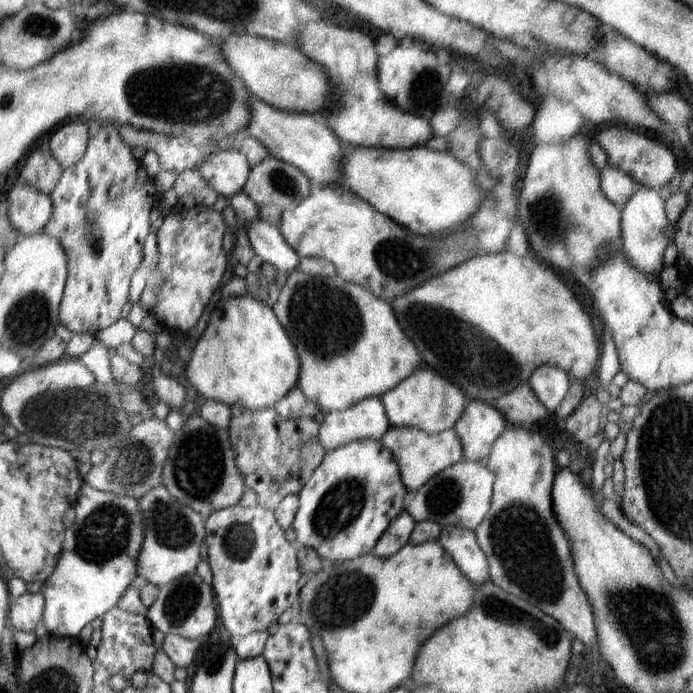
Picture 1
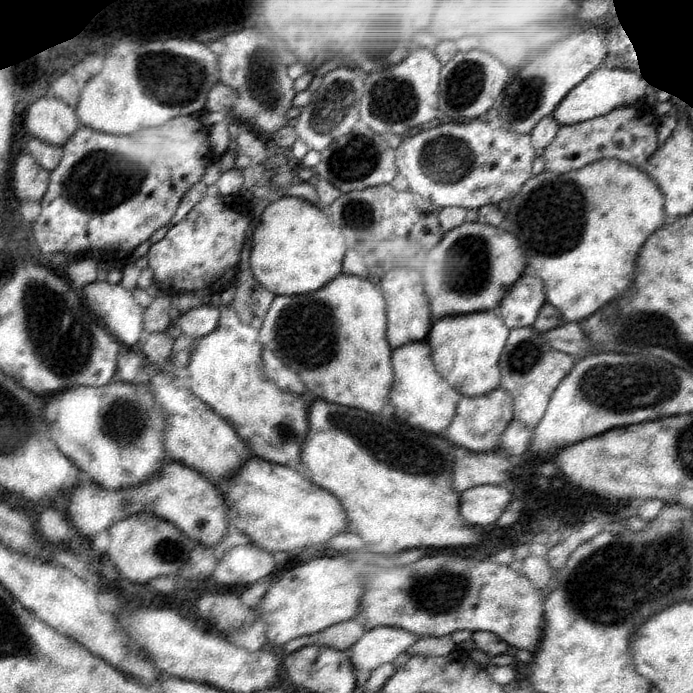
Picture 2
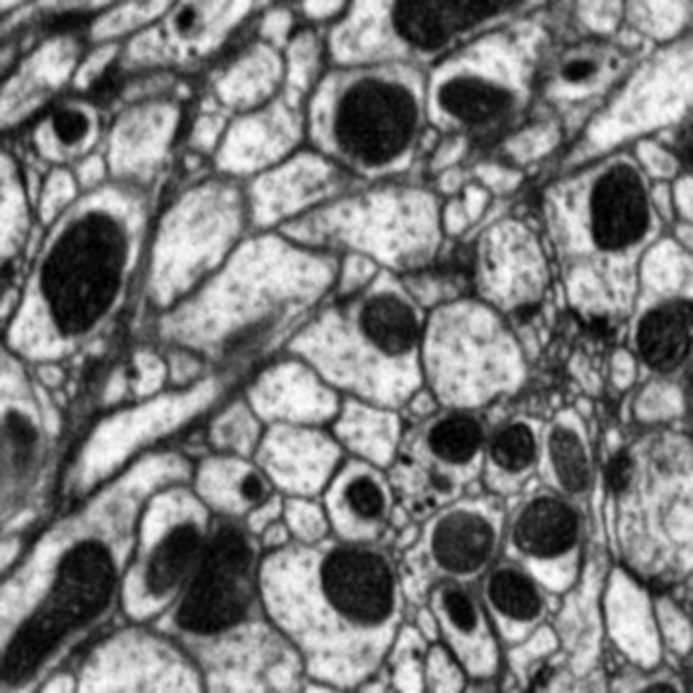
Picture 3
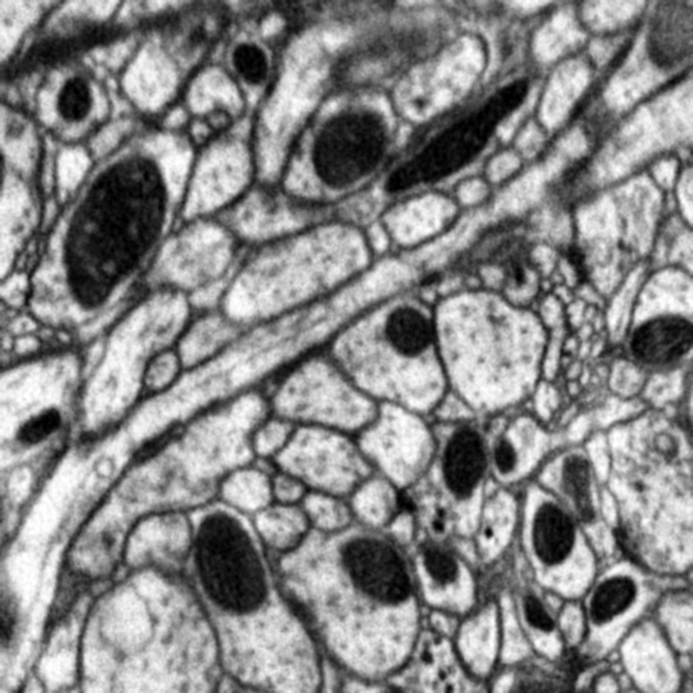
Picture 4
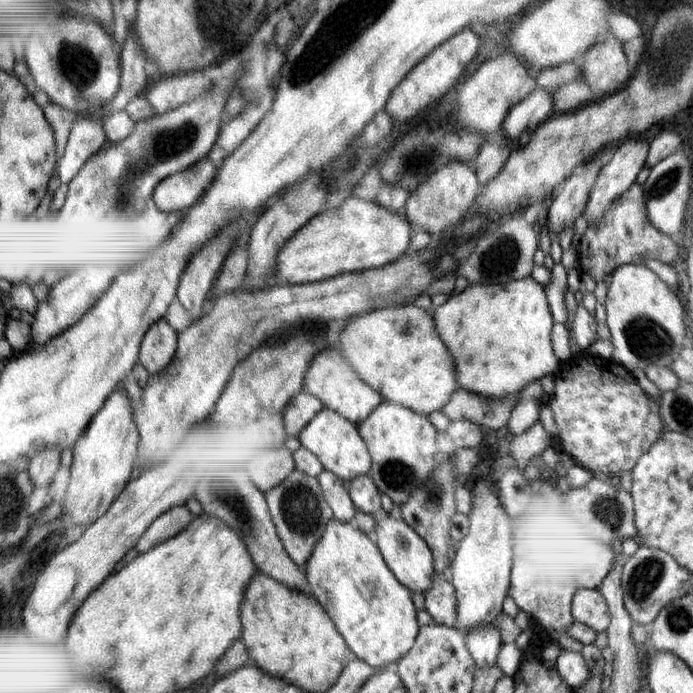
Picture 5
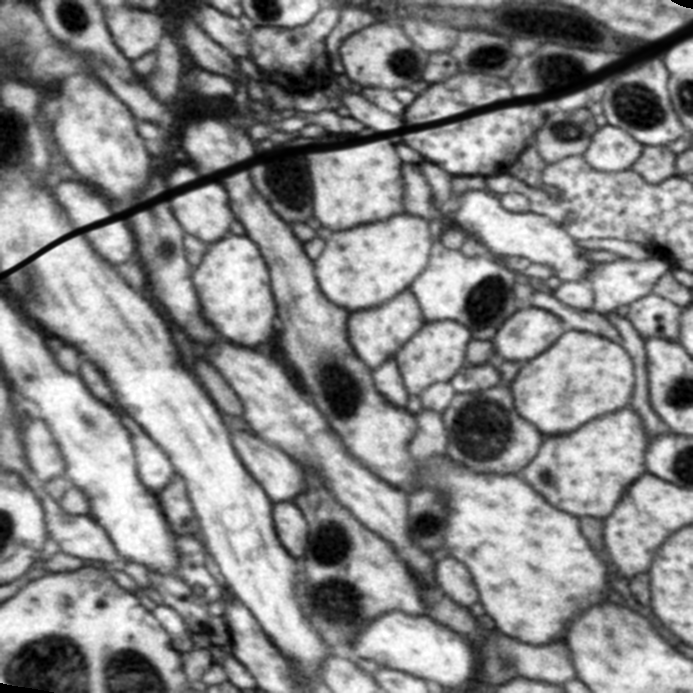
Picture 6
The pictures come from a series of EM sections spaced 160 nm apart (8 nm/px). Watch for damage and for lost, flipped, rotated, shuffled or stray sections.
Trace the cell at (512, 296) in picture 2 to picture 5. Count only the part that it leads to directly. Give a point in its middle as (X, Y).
(337, 494)

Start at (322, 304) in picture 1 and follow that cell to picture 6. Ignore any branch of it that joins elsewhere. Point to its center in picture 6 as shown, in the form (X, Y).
(362, 266)

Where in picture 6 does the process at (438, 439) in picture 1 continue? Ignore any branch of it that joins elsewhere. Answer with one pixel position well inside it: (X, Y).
(438, 353)

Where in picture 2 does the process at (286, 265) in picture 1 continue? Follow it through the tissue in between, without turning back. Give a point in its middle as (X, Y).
(196, 321)

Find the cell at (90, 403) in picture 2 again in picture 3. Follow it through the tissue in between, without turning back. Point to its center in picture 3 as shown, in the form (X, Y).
(370, 119)

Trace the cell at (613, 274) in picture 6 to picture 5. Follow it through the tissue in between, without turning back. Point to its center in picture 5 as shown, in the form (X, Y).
(484, 645)

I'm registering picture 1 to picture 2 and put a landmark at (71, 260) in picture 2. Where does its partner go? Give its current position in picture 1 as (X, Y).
(138, 144)

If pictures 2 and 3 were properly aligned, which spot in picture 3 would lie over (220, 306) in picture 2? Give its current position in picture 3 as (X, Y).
(443, 256)

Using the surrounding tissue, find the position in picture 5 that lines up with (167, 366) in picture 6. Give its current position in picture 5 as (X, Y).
(261, 191)

